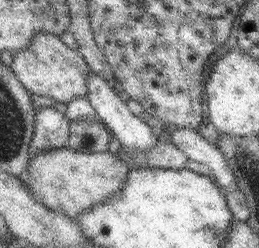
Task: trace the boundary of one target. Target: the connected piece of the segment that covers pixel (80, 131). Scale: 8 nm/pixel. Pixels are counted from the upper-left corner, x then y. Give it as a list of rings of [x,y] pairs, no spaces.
[[[70,119],[68,146],[83,152],[105,152],[112,139],[110,130],[97,119]]]

